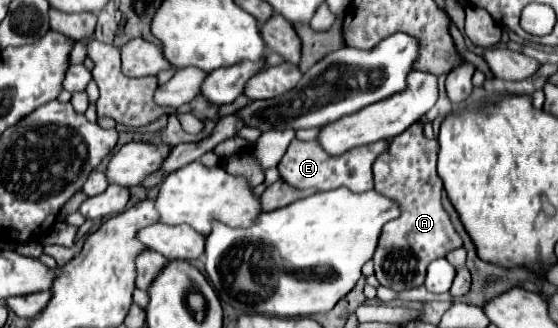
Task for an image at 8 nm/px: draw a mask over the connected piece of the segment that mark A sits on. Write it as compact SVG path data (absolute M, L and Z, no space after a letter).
M417 121L407 131L393 137L387 151L383 151L373 163L375 191L395 201L401 209L399 219L389 221L383 227L373 255L377 281L393 291L405 291L423 285L427 265L433 259L445 257L447 251L463 245L447 211L441 205L443 181L435 169L437 149L437 141L429 141L423 135L423 123Z

